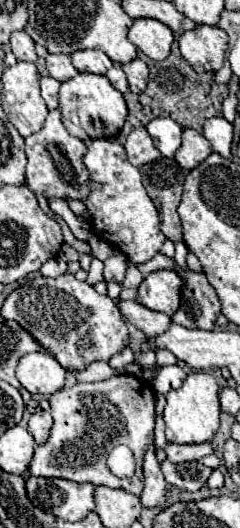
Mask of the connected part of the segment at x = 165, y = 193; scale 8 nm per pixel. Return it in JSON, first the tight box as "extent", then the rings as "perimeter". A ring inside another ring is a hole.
{"extent":[140,158,184,242],"perimeter":[[[158,158],[140,168],[142,184],[160,214],[160,228],[164,236],[172,242],[182,240],[182,224],[178,218],[178,204],[184,186],[184,170],[176,160]]]}

